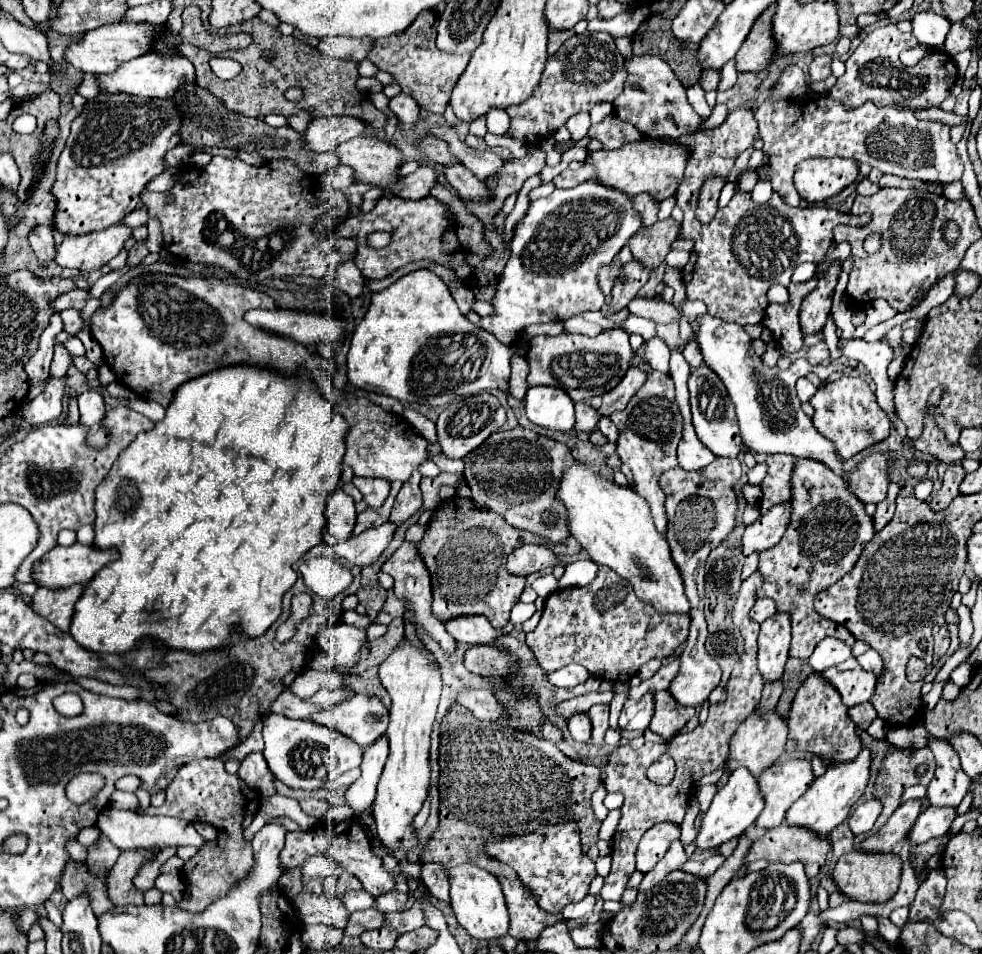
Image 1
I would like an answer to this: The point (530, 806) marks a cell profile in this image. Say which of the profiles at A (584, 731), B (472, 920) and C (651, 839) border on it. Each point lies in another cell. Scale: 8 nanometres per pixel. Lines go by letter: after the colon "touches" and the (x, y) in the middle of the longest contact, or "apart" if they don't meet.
A: apart
B: touches (497, 881)
C: apart

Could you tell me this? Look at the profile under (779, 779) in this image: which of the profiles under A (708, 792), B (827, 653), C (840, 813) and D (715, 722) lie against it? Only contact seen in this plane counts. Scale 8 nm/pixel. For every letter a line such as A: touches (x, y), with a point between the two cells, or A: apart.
A: apart
B: apart
C: touches (797, 798)
D: apart

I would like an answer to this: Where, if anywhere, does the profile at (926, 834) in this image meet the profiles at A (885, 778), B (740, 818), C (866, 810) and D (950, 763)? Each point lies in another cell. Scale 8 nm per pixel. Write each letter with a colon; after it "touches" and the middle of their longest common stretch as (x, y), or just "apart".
A: apart
B: apart
C: apart
D: touches (943, 806)

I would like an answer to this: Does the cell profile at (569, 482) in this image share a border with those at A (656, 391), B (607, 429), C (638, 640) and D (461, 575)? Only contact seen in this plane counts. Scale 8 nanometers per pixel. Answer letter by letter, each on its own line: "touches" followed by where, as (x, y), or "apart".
A: touches (650, 510)
B: apart
C: touches (637, 596)
D: touches (577, 541)

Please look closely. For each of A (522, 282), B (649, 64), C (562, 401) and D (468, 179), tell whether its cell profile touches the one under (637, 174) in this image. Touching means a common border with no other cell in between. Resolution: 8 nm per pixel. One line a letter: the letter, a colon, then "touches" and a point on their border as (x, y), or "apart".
A: touches (611, 188)
B: touches (654, 138)
C: apart
D: apart

